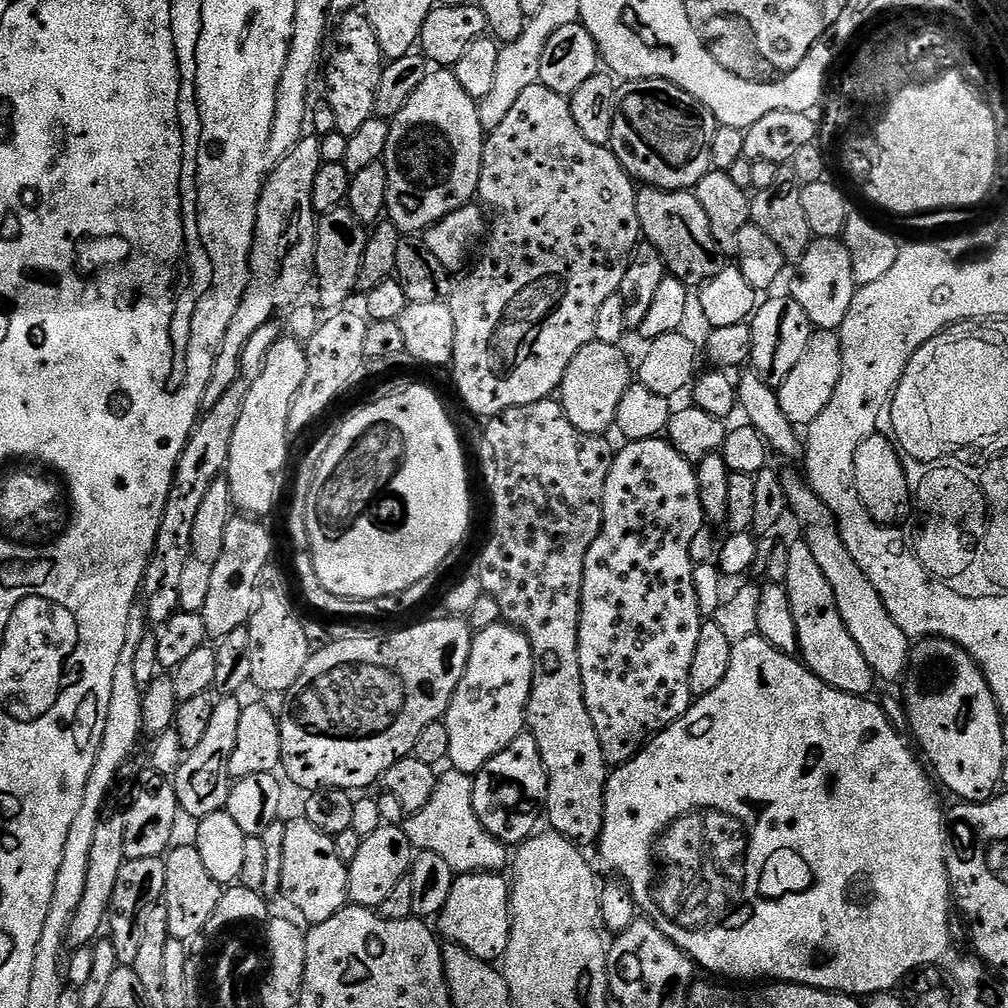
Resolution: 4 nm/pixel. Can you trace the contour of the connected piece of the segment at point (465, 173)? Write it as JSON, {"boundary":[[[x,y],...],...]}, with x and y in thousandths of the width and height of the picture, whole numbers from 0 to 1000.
{"boundary":[[[426,70],[419,85],[407,93],[407,101],[403,101],[403,105],[399,105],[399,109],[389,116],[385,127],[386,136],[383,137],[379,156],[385,178],[381,205],[384,217],[397,231],[420,232],[442,216],[442,212],[450,212],[450,208],[469,201],[476,185],[482,132],[476,120],[473,100],[468,99],[462,89],[458,89],[451,70]]]}

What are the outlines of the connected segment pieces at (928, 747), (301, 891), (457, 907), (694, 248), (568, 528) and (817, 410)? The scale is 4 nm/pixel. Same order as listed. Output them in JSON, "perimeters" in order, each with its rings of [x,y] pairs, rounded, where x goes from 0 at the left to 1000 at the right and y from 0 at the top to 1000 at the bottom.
{"perimeters":[[[[917,633],[910,639],[913,640],[910,643],[908,640],[904,644],[903,666],[896,676],[898,679],[895,697],[901,707],[901,722],[913,737],[912,745],[914,747],[917,745],[921,749],[920,757],[931,774],[933,769],[934,779],[937,777],[946,789],[953,790],[954,793],[960,794],[959,796],[983,794],[990,786],[988,777],[998,770],[994,764],[998,746],[996,746],[996,718],[992,715],[994,707],[978,677],[976,667],[971,659],[966,657],[963,649],[944,635]]],[[[301,812],[286,813],[283,816],[284,832],[280,834],[280,875],[277,888],[283,889],[300,908],[306,912],[307,918],[323,915],[323,911],[331,911],[335,903],[339,903],[346,896],[345,892],[345,858],[335,851],[335,843],[331,843],[331,832],[319,827],[308,815]]],[[[461,865],[453,868],[446,879],[446,891],[435,910],[435,925],[444,937],[453,937],[470,950],[485,954],[497,951],[506,933],[508,903],[506,877],[499,868],[490,865]]],[[[639,185],[631,191],[631,203],[638,237],[657,252],[664,271],[678,282],[697,284],[720,265],[719,251],[708,240],[708,232],[704,232],[704,216],[700,216],[692,196],[686,189],[661,190]]],[[[545,395],[526,399],[526,403],[510,403],[498,411],[487,414],[483,418],[480,430],[476,433],[476,464],[480,467],[480,476],[484,479],[484,488],[488,491],[488,529],[476,548],[476,565],[474,572],[479,583],[479,590],[490,593],[494,597],[497,612],[508,622],[520,627],[530,649],[530,673],[524,699],[520,705],[523,725],[528,727],[530,736],[534,736],[534,748],[538,748],[538,760],[544,769],[544,796],[542,813],[545,813],[547,824],[560,829],[572,839],[590,838],[595,832],[595,824],[599,818],[599,785],[603,779],[605,760],[599,755],[597,736],[593,736],[593,724],[589,724],[589,716],[585,712],[585,704],[581,704],[579,682],[577,681],[577,661],[573,653],[573,625],[575,624],[575,598],[577,597],[577,573],[581,565],[581,550],[585,542],[593,534],[599,517],[599,487],[601,474],[607,465],[609,443],[598,432],[586,433],[583,429],[573,427],[565,415],[562,415],[560,404],[555,396]]],[[[823,325],[809,326],[800,343],[796,356],[789,361],[788,367],[780,371],[780,375],[772,383],[770,394],[776,403],[776,411],[786,421],[801,423],[823,403],[823,395],[827,395],[827,387],[831,387],[831,379],[835,375],[835,343],[832,328]]]]}

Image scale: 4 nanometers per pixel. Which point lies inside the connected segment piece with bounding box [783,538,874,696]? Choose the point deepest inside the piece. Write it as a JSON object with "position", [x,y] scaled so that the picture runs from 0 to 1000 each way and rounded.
{"position":[818,640]}

